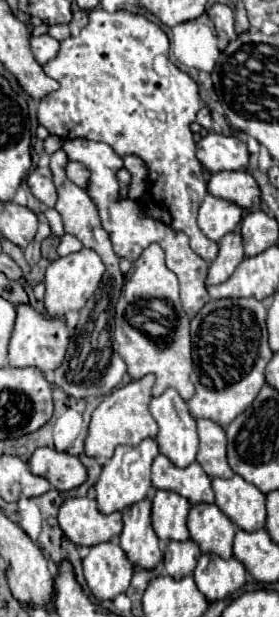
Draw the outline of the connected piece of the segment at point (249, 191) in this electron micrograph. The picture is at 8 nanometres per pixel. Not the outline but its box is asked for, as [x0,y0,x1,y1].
[209,171,259,209]

